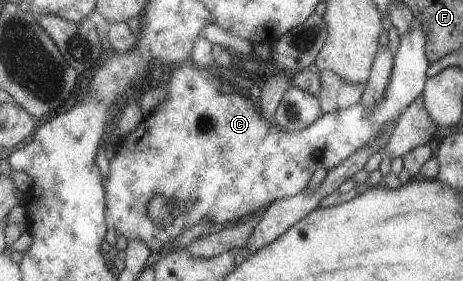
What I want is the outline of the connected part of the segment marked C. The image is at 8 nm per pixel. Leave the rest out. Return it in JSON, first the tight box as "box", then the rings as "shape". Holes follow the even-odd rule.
{"box":[105,21,431,256],"shape":[[[416,21],[409,35],[401,40],[385,99],[375,105],[373,113],[369,113],[362,103],[355,103],[349,109],[323,114],[313,125],[294,132],[281,128],[276,122],[267,121],[258,100],[251,101],[244,92],[228,92],[224,88],[223,79],[212,69],[201,69],[192,65],[191,61],[175,67],[169,71],[170,76],[163,83],[166,93],[163,102],[142,117],[135,131],[122,137],[116,153],[110,154],[105,183],[106,217],[109,225],[127,241],[143,241],[149,250],[159,256],[163,255],[183,229],[204,222],[219,229],[227,221],[235,221],[259,211],[261,207],[269,207],[281,199],[303,193],[318,169],[335,169],[359,149],[367,147],[424,92],[428,80],[427,69],[431,64],[427,57],[427,40],[428,33]],[[158,195],[177,204],[176,219],[167,227],[159,225],[147,211],[149,201]]]}

